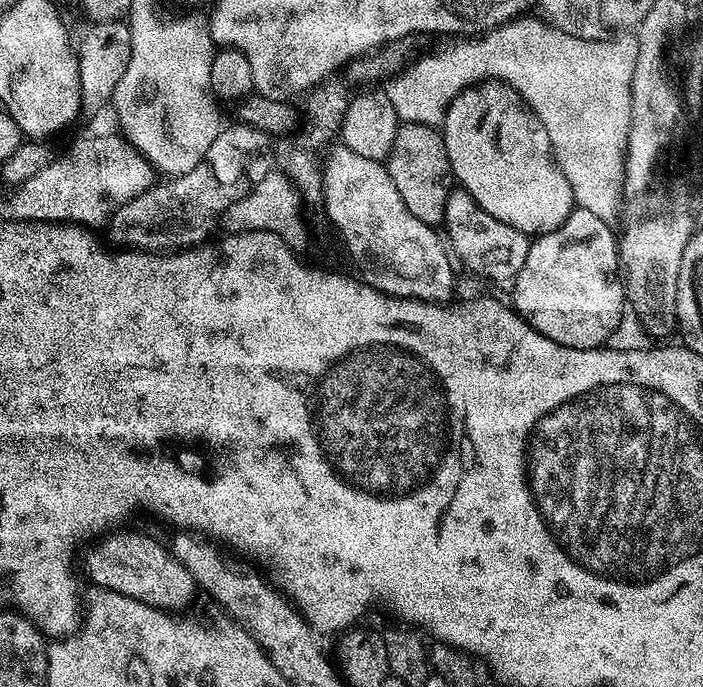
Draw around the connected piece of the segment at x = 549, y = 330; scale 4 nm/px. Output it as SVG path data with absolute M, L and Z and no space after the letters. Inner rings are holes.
M576 206L558 230L537 236L529 243L526 262L514 281L516 289L512 292L511 303L530 327L567 348L607 345L614 326L618 326L626 311L618 236L615 231L612 233L612 227L609 221L598 218L598 214Z

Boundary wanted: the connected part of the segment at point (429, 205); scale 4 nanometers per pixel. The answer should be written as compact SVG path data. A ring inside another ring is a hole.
M401 123L386 167L406 204L406 210L410 210L410 214L414 214L418 222L443 225L450 189L454 184L443 135L436 128L425 124Z

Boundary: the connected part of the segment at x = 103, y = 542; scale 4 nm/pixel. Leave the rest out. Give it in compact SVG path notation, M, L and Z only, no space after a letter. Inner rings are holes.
M112 532L104 536L84 556L84 572L100 590L126 594L138 602L146 602L155 608L180 610L197 591L190 570L172 557L152 536L144 532Z

